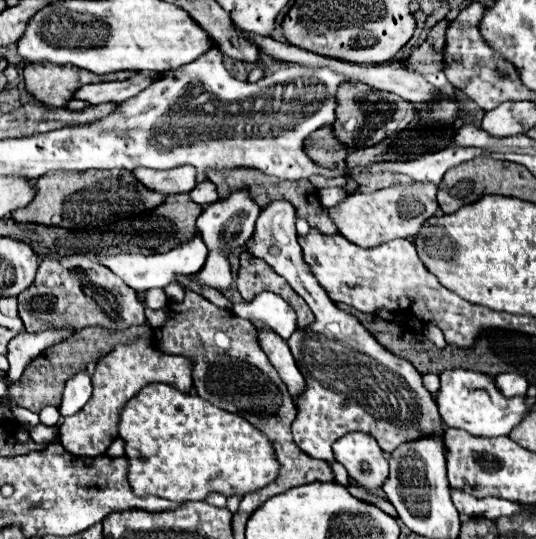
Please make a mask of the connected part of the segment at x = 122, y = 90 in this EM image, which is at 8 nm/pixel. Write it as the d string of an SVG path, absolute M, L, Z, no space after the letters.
M138 72L130 80L124 82L102 82L102 84L88 84L74 92L74 100L84 100L88 104L102 104L102 102L126 102L140 90L144 90L152 82L152 76Z

